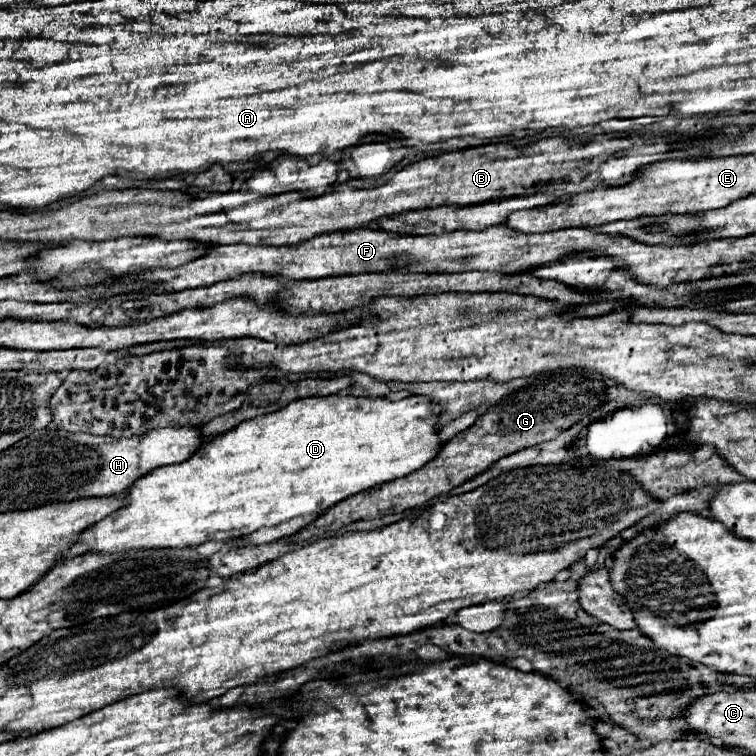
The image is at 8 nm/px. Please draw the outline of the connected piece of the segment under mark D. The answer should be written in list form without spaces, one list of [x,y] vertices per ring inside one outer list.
[[[331,394],[331,396],[309,396],[305,400],[295,400],[293,404],[273,412],[273,414],[265,414],[265,416],[257,416],[253,420],[247,420],[243,424],[239,424],[237,428],[205,442],[199,452],[195,452],[189,460],[179,462],[179,464],[171,464],[171,466],[161,466],[153,472],[149,472],[147,476],[139,478],[133,488],[127,490],[127,500],[129,506],[121,508],[121,512],[113,512],[111,516],[103,518],[101,522],[97,522],[93,528],[85,530],[81,534],[81,542],[87,544],[93,552],[101,552],[101,554],[113,554],[113,552],[127,552],[127,550],[139,550],[139,548],[185,548],[185,546],[199,546],[203,542],[209,540],[231,540],[231,538],[239,538],[239,536],[247,536],[253,534],[259,528],[265,526],[275,526],[281,522],[287,522],[295,516],[303,516],[303,514],[321,514],[327,508],[335,506],[337,502],[345,500],[347,496],[359,494],[363,490],[375,488],[383,482],[391,482],[397,478],[403,478],[419,468],[423,468],[427,462],[431,462],[439,450],[443,446],[443,440],[439,438],[439,412],[435,412],[433,402],[427,396],[407,396],[403,400],[389,400],[389,398],[369,398],[369,396],[351,396],[351,394]]]

